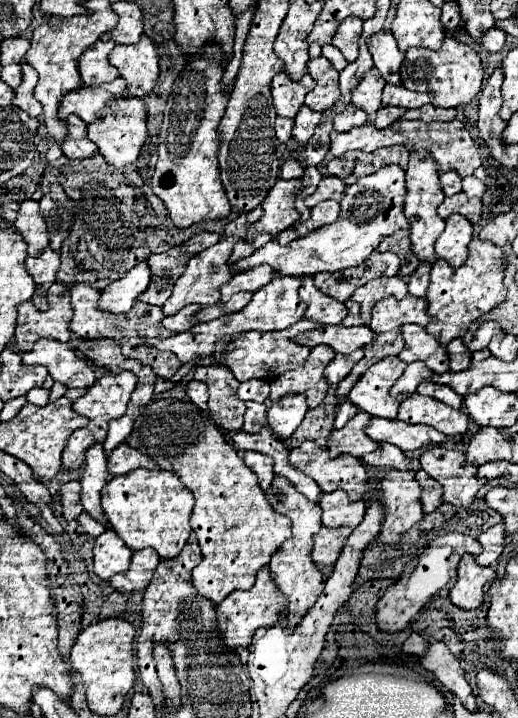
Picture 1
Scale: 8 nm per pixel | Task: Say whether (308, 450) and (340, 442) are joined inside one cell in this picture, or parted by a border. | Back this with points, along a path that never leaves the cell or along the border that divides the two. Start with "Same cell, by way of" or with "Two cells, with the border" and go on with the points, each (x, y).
Two cells, with the border (327, 446), (329, 453), (333, 457), (338, 457), (342, 454), (349, 454), (353, 455), (353, 457), (361, 458)

